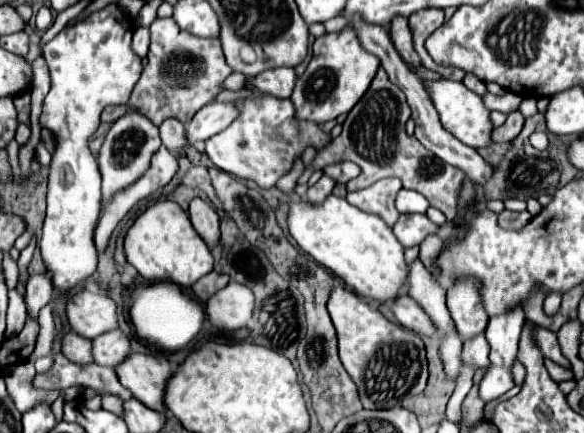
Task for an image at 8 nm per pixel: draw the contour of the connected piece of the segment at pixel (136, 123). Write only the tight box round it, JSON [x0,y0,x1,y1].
[98,112,160,202]

